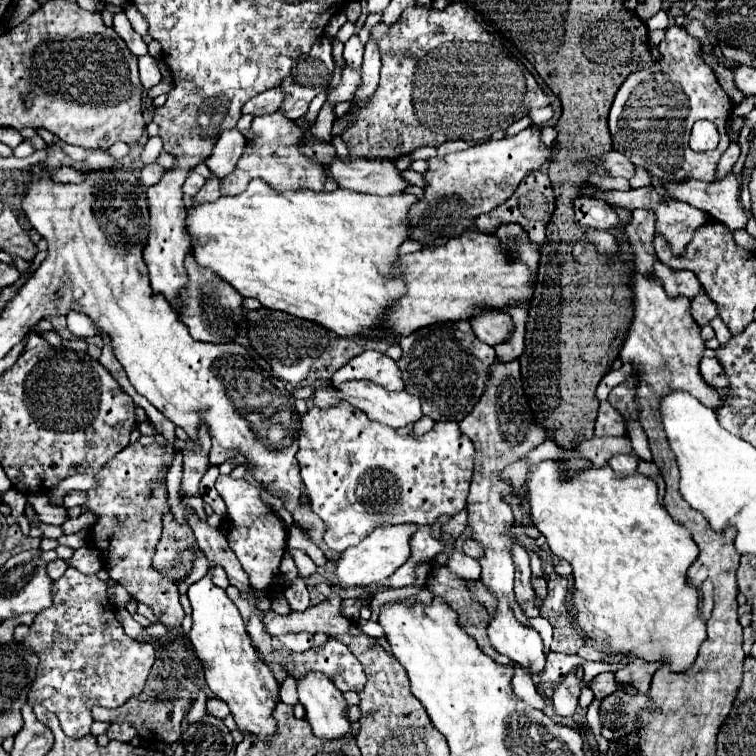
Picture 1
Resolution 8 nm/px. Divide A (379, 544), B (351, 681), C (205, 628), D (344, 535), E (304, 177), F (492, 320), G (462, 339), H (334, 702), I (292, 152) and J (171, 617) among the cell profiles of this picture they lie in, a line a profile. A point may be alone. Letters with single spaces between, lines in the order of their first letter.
A
B
C
D
E I
F
G
H
J

